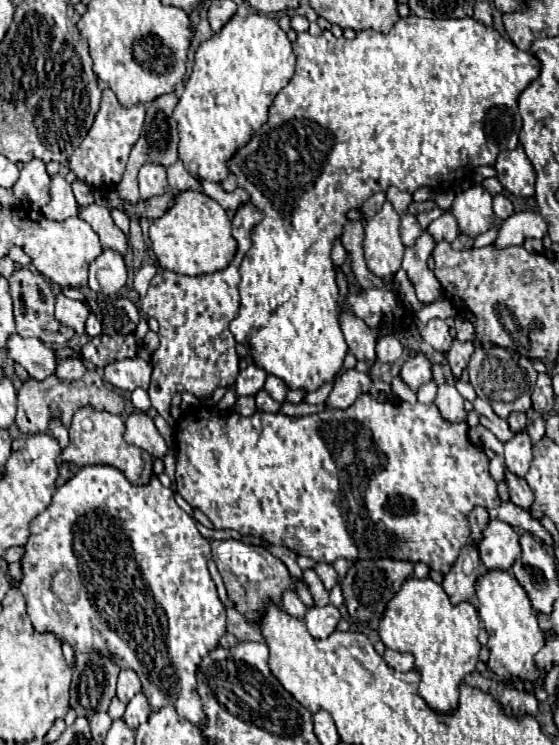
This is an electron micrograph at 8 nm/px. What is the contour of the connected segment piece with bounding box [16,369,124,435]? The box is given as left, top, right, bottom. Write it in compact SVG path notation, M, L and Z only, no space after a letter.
M88 369L82 379L72 381L72 383L62 383L62 381L58 381L56 375L46 377L44 381L30 379L18 391L16 425L24 435L48 431L48 421L50 419L60 419L64 423L64 427L70 427L72 415L80 407L86 407L86 405L94 407L96 411L108 411L108 413L114 413L114 415L120 415L124 411L124 399L116 391L112 391L110 387L104 385L104 381L102 381L102 377L96 369Z

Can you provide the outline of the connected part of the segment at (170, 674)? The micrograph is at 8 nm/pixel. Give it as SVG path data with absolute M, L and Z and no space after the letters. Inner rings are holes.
M94 465L94 467L82 467L70 481L58 487L58 491L54 493L52 505L30 521L30 537L24 545L24 555L20 559L22 579L18 589L26 599L30 621L38 633L52 633L58 637L58 641L68 643L76 653L100 653L104 657L112 657L120 669L136 671L152 711L160 711L162 707L172 705L184 719L188 719L192 725L202 729L206 725L206 713L204 713L202 699L196 691L196 671L200 661L218 647L220 637L226 633L226 611L218 599L216 585L206 565L210 559L212 559L210 541L198 533L196 521L176 505L172 489L164 487L156 475L150 479L148 485L136 487L116 467Z

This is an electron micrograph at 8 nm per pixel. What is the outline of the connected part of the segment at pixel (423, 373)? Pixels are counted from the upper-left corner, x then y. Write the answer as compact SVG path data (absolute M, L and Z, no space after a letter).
M418 353L402 365L400 377L410 385L410 389L416 391L422 383L432 379L432 361L424 353Z

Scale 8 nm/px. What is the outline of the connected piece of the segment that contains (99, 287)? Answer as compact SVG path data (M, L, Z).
M104 249L90 265L90 283L88 287L94 293L114 295L126 285L126 265L118 253Z

